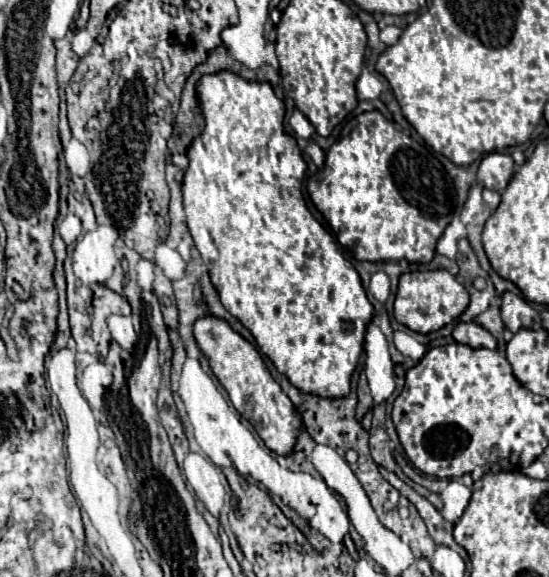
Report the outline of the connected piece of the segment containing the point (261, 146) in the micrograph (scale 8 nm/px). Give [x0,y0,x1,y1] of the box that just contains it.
[182,71,374,399]

